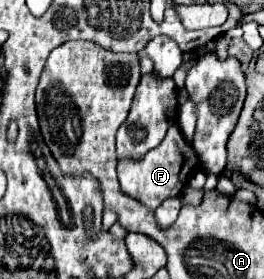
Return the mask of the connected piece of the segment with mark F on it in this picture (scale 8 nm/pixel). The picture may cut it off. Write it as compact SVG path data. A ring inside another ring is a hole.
M171 125L165 139L161 145L151 149L145 157L141 159L119 159L117 165L117 175L121 183L121 191L139 203L143 203L149 211L155 211L165 199L177 197L187 183L189 175L201 167L193 147L185 141L179 125Z

